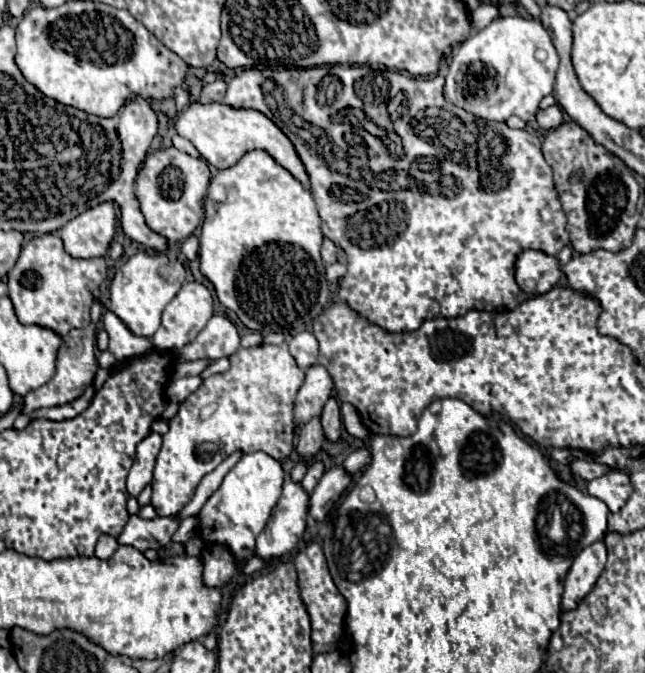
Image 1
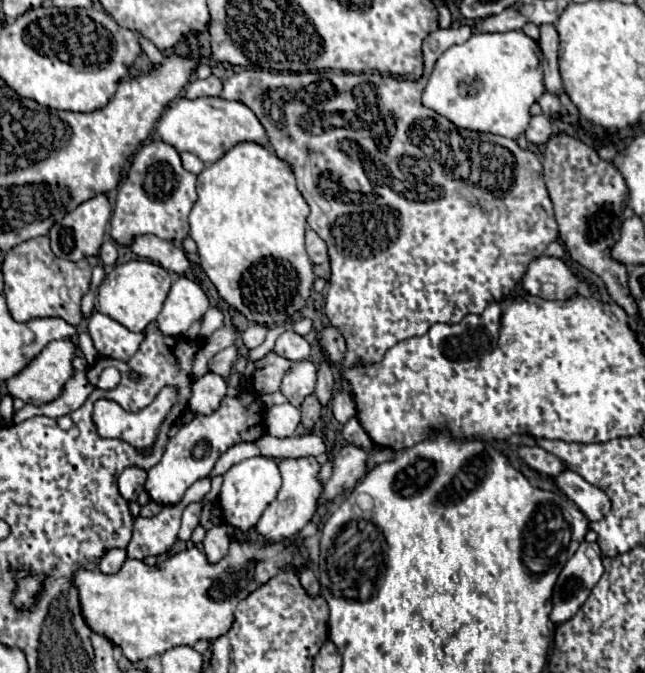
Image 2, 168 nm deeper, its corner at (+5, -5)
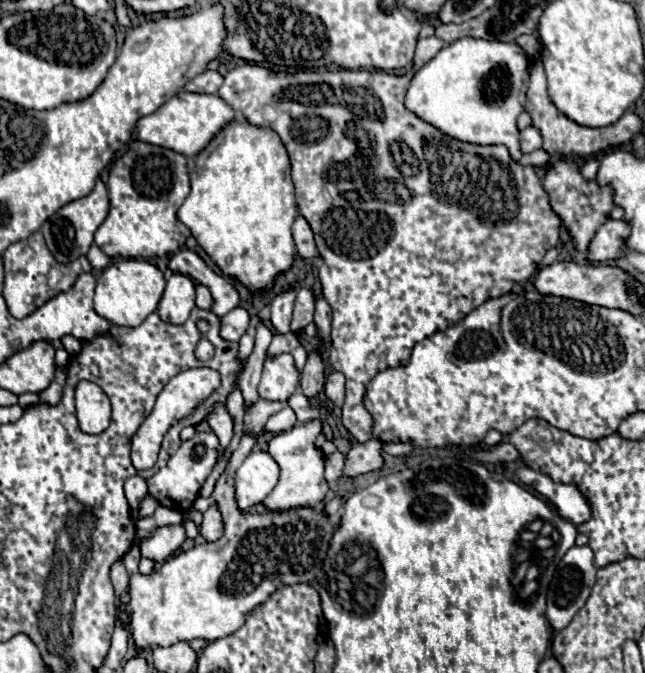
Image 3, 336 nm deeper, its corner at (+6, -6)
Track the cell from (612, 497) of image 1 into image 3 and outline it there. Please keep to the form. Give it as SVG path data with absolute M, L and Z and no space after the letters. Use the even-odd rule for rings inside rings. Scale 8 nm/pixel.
M516 467L514 477L530 487L534 487L540 495L544 495L558 511L558 515L574 525L588 521L588 503L584 503L584 495L580 495L578 487L568 487L564 483L552 483L548 475L540 475L530 467Z

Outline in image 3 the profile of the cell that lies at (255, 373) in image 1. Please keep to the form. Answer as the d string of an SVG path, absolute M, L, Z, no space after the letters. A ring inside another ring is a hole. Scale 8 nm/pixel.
M196 433L192 439L180 445L180 449L168 459L166 467L162 467L154 477L148 479L150 495L164 507L176 509L180 513L188 511L194 505L202 483L210 475L212 467L216 465L218 459L216 451L218 451L218 437L214 433Z

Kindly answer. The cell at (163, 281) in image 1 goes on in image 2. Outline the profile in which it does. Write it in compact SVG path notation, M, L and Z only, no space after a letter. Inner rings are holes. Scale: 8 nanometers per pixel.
M131 260L131 262L119 264L105 276L105 280L99 286L97 310L101 314L107 314L113 320L121 322L125 328L129 328L133 332L143 332L149 322L157 320L161 306L169 294L171 282L173 282L171 272L155 262Z

